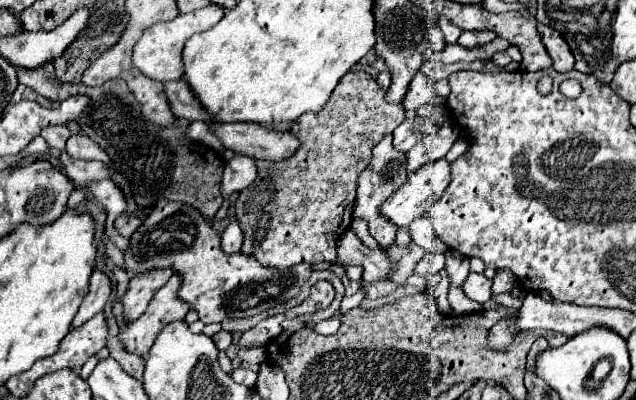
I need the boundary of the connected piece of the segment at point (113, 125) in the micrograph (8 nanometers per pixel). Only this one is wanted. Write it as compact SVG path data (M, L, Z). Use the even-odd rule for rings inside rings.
M53 63L33 71L17 69L17 73L21 85L31 87L35 93L43 95L49 101L63 101L71 95L87 95L91 99L89 109L85 109L85 113L77 119L81 133L91 137L111 157L109 169L127 177L133 191L133 199L139 209L155 207L155 197L163 195L169 201L187 203L199 209L205 219L215 217L223 201L219 189L227 161L215 149L203 143L187 141L187 119L177 119L167 127L145 121L141 115L141 105L135 101L133 93L121 79L107 81L101 87L57 83Z

